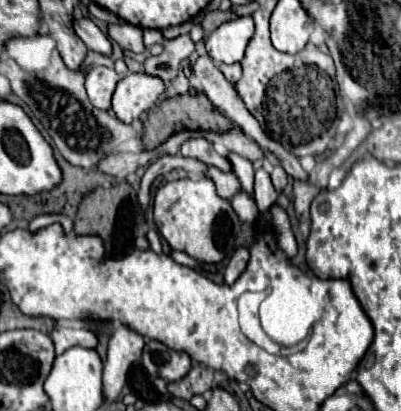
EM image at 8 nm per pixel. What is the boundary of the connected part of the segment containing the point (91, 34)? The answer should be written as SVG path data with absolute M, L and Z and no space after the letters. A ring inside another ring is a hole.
M88 17L74 19L72 25L74 25L76 35L86 43L88 49L92 49L92 51L96 51L96 53L100 53L100 55L110 55L110 51L112 51L110 41L108 41L108 37L92 23L92 19L88 19Z

